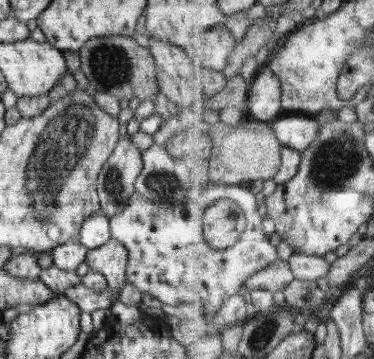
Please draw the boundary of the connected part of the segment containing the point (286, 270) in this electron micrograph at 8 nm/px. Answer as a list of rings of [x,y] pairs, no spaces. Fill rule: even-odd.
[[[282,259],[278,262],[273,262],[268,268],[256,273],[246,285],[250,292],[259,288],[267,288],[274,292],[280,292],[284,291],[296,279],[297,276],[292,268],[291,262]]]

